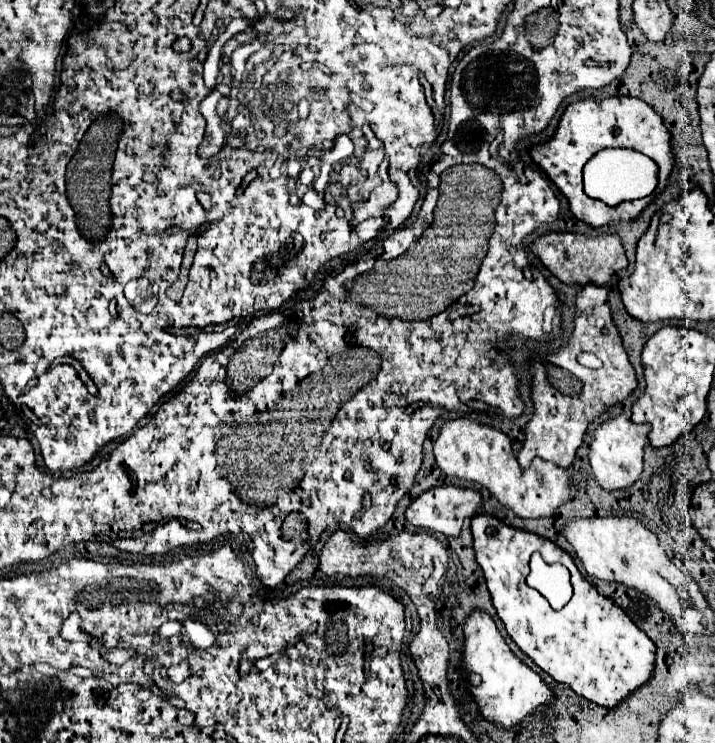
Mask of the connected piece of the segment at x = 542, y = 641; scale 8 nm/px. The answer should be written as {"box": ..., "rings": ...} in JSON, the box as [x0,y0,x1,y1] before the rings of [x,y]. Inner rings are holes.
{"box":[470,514,656,708],"rings":[[[476,514],[470,526],[476,562],[484,572],[498,618],[504,622],[508,636],[528,658],[534,660],[540,670],[604,708],[618,706],[636,688],[650,680],[656,654],[654,642],[642,634],[640,628],[636,628],[626,612],[610,604],[606,596],[594,590],[594,586],[578,572],[576,564],[562,548],[542,536],[510,528],[502,520],[488,514]],[[534,552],[542,552],[548,564],[564,564],[572,574],[574,596],[558,612],[548,606],[544,596],[526,586],[528,560]]]}

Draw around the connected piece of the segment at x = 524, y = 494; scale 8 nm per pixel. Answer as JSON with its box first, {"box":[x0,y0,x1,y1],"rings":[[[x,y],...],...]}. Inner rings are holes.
{"box":[434,418,570,518],"rings":[[[468,418],[444,422],[440,436],[434,442],[434,456],[444,474],[488,488],[490,494],[518,518],[552,516],[570,498],[570,476],[564,468],[538,458],[530,464],[530,468],[522,470],[512,450],[512,442],[504,432],[480,426]]]}

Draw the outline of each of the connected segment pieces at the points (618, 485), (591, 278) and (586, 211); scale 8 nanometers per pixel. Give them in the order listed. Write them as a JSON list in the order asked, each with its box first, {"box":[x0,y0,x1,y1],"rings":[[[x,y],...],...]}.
[{"box":[590,416,650,490],"rings":[[[616,416],[596,428],[594,442],[590,446],[590,466],[596,482],[604,490],[626,490],[640,478],[642,454],[648,440],[648,432],[650,432],[648,424],[638,426],[624,416]]]},{"box":[532,232,628,286],"rings":[[[560,232],[560,234],[544,234],[532,244],[532,252],[542,260],[542,264],[564,284],[600,284],[604,286],[612,274],[618,270],[624,270],[628,266],[622,242],[616,234],[606,234],[600,238],[588,238],[582,234],[570,234],[570,232]]]},{"box":[532,96,676,228],"rings":[[[612,96],[604,100],[578,100],[570,104],[560,118],[554,138],[534,146],[532,158],[558,186],[558,190],[568,198],[572,214],[578,220],[586,222],[590,228],[600,228],[618,220],[632,222],[638,218],[638,216],[626,216],[626,204],[620,204],[618,208],[606,208],[600,200],[590,200],[582,192],[582,184],[580,184],[582,168],[590,160],[590,156],[594,156],[604,148],[632,148],[652,158],[660,166],[660,176],[662,176],[660,192],[668,186],[668,178],[676,164],[670,146],[670,132],[666,130],[662,118],[654,112],[654,108],[648,106],[646,102],[628,96]]]}]

